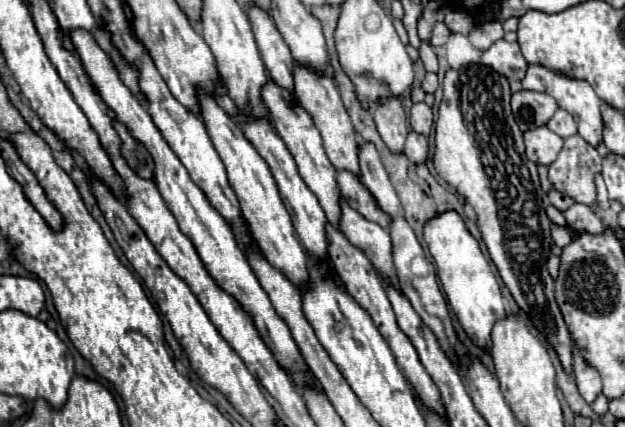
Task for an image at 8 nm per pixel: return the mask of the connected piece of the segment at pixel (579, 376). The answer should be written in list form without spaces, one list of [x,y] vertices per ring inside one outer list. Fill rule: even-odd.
[[[573,348],[573,376],[575,376],[575,382],[577,382],[577,388],[579,388],[579,394],[587,400],[587,404],[593,404],[595,398],[601,394],[601,376],[597,374],[597,370],[593,370],[579,348]]]

